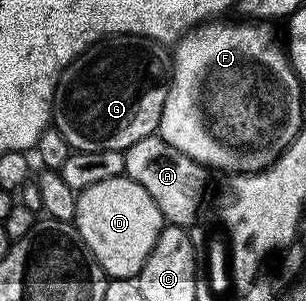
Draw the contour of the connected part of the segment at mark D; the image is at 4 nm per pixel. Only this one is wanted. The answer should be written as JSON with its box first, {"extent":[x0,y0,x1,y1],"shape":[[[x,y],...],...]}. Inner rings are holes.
{"extent":[75,175,163,279],"shape":[[[124,175],[115,179],[103,179],[103,183],[95,183],[91,187],[77,193],[77,216],[75,218],[77,231],[85,240],[85,245],[93,253],[101,269],[109,279],[133,279],[141,272],[143,263],[151,255],[155,243],[163,228],[163,218],[155,199],[139,187],[131,178]]]}

